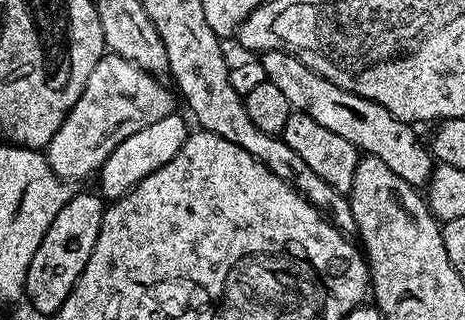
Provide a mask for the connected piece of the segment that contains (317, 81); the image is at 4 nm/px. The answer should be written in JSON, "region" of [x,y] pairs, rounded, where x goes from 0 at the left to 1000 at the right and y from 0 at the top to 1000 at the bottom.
{"region":[[[615,153],[563,163],[561,194],[574,231],[574,256],[604,278],[628,347],[645,347],[673,366],[682,391],[699,391],[699,403],[725,416],[725,428],[742,428],[742,441],[772,463],[774,475],[809,484],[882,584],[916,588],[931,531],[931,488],[912,444],[908,453],[892,425],[895,400],[886,388],[849,372],[845,353],[811,328],[811,316],[776,303],[751,278],[733,278],[733,266],[716,266],[716,253],[658,209],[641,178]]]}

